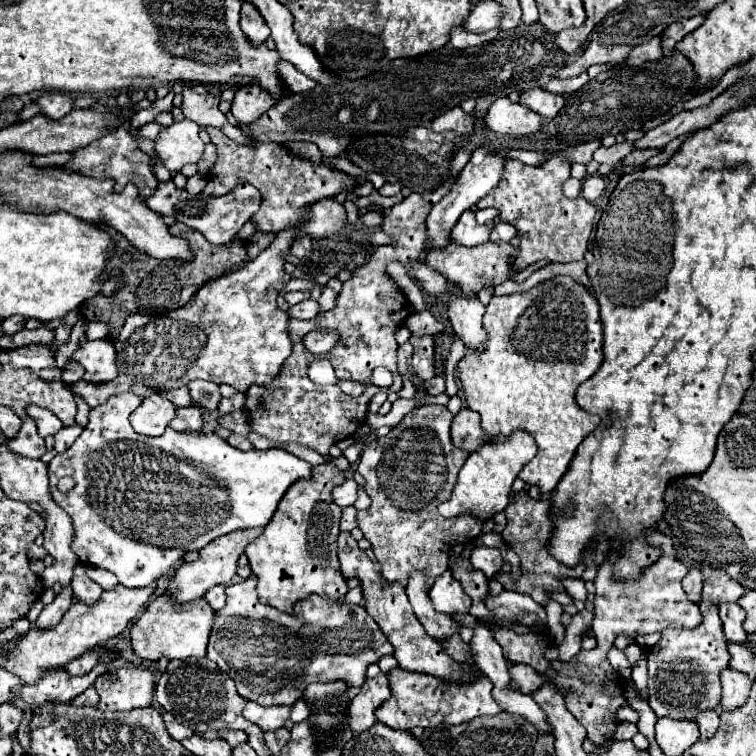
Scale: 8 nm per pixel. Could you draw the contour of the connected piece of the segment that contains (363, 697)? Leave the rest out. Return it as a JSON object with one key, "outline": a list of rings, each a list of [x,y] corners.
{"outline":[[[374,663],[368,667],[368,677],[360,689],[360,693],[352,699],[348,715],[350,715],[350,731],[352,735],[360,735],[364,729],[370,729],[376,723],[374,711],[390,697],[388,677]]]}

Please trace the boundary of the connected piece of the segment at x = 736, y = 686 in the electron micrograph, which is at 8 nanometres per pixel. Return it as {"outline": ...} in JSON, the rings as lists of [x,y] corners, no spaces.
{"outline":[[[724,669],[720,679],[722,679],[722,701],[720,701],[722,711],[738,709],[748,701],[752,681],[744,677],[744,673],[738,673],[734,669]]]}

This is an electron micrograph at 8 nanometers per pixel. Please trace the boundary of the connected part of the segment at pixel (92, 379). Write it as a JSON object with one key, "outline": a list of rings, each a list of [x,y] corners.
{"outline":[[[108,339],[86,341],[80,349],[76,349],[72,361],[82,365],[84,381],[88,383],[108,383],[118,377],[116,367],[116,349]]]}

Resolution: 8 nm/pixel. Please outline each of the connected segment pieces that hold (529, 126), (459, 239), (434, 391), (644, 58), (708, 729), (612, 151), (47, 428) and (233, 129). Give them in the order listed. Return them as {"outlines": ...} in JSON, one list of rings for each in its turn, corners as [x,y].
{"outlines":[[[[500,97],[498,101],[494,101],[494,105],[490,107],[488,115],[486,115],[486,127],[496,133],[496,135],[504,135],[504,137],[526,137],[526,135],[534,135],[538,131],[542,131],[542,117],[526,107],[522,107],[520,103],[512,103],[508,97]]],[[[464,211],[456,223],[456,227],[452,229],[452,239],[454,243],[458,245],[464,245],[464,247],[474,247],[474,245],[480,245],[480,243],[486,243],[488,237],[490,237],[490,231],[492,231],[494,223],[486,223],[486,225],[480,225],[474,217],[474,211]]],[[[442,371],[441,374],[438,373],[434,379],[430,379],[430,381],[424,383],[424,389],[426,389],[428,395],[440,395],[440,393],[446,389],[446,385],[444,385],[444,376],[444,371]]],[[[658,35],[658,37],[650,39],[650,41],[646,41],[646,43],[642,43],[642,45],[634,47],[634,49],[632,49],[632,53],[628,53],[628,57],[624,59],[624,63],[622,63],[622,65],[640,67],[640,65],[644,65],[644,63],[648,63],[648,61],[656,61],[656,59],[660,59],[660,57],[662,57],[660,39],[662,39],[662,37]]],[[[702,711],[698,717],[696,717],[696,723],[700,727],[700,741],[706,741],[708,737],[712,737],[718,729],[718,713],[716,711]]],[[[624,141],[624,143],[614,143],[612,147],[600,147],[594,153],[594,161],[598,163],[606,163],[606,165],[618,165],[628,153],[632,153],[636,147],[632,141]]],[[[30,405],[28,407],[28,415],[36,421],[36,427],[38,427],[38,435],[40,437],[46,437],[46,435],[56,435],[58,431],[60,431],[60,419],[54,415],[54,413],[50,413],[50,411],[46,411],[46,409],[42,409],[42,407],[36,407],[36,405]]],[[[184,87],[182,91],[184,95],[184,103],[182,103],[182,113],[186,119],[198,123],[200,127],[218,127],[220,131],[224,131],[230,139],[234,139],[236,143],[244,143],[248,145],[248,137],[244,135],[242,129],[238,129],[236,125],[230,125],[226,115],[218,109],[220,103],[220,95],[210,95],[210,93],[196,93],[192,87]]]]}

